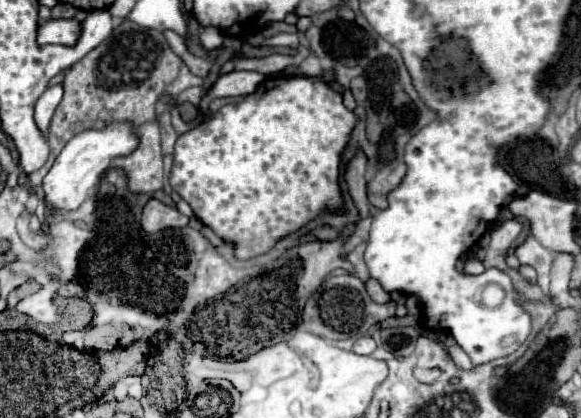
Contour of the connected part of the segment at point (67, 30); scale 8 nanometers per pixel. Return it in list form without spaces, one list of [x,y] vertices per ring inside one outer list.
[[[46,20],[36,28],[36,42],[44,44],[74,44],[76,32],[80,32],[78,20]]]

